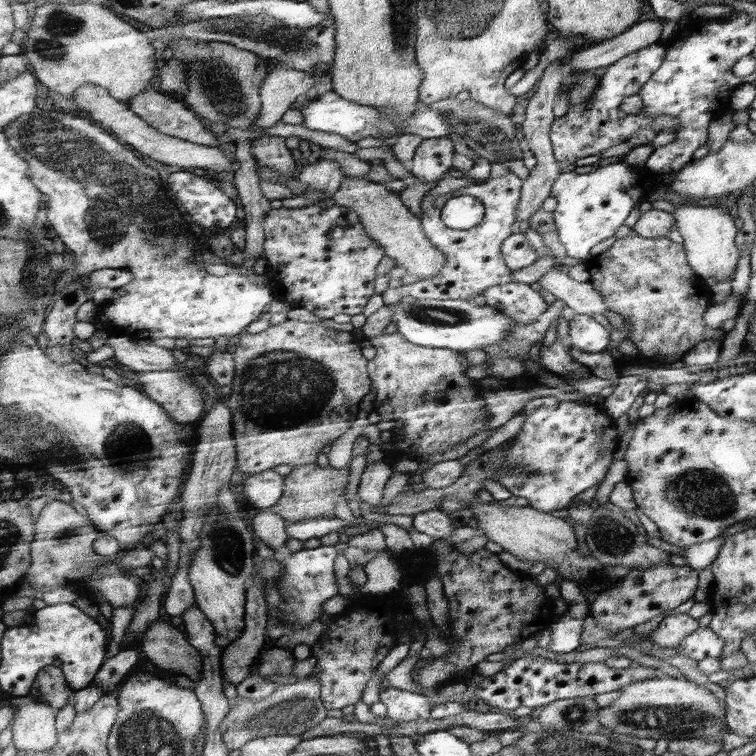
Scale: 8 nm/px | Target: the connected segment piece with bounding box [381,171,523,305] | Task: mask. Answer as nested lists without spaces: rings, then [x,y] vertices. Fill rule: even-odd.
[[[509,171],[497,178],[487,180],[486,183],[473,183],[455,190],[447,196],[474,196],[485,206],[485,213],[480,224],[470,230],[454,230],[442,222],[441,210],[445,199],[421,201],[423,232],[430,238],[431,244],[446,257],[443,269],[439,275],[428,280],[422,279],[397,288],[388,287],[381,294],[384,304],[397,304],[407,295],[415,299],[472,301],[476,296],[485,294],[492,286],[512,282],[513,270],[504,260],[502,247],[508,237],[512,237],[512,224],[516,222],[516,208],[520,207],[520,188],[523,188],[522,178]]]

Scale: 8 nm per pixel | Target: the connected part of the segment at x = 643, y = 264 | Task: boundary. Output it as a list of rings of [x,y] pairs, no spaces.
[[[631,232],[626,238],[618,238],[604,254],[591,257],[583,269],[589,272],[589,281],[602,294],[609,310],[621,314],[628,322],[630,340],[640,351],[641,358],[658,358],[673,363],[683,358],[684,354],[705,340],[723,340],[734,327],[732,322],[719,328],[708,328],[704,322],[704,312],[710,306],[708,290],[702,290],[702,277],[697,274],[687,260],[687,250],[682,244],[676,244],[669,238],[647,238]]]

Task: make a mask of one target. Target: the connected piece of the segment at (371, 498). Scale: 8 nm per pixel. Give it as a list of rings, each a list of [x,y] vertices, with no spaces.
[[[386,460],[370,461],[367,463],[358,484],[358,500],[376,506],[382,500],[384,486],[394,470]]]

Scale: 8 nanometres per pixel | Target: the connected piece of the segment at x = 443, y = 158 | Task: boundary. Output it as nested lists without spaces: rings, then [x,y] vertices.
[[[446,137],[422,140],[416,148],[410,175],[424,182],[440,182],[453,164],[453,142]]]

